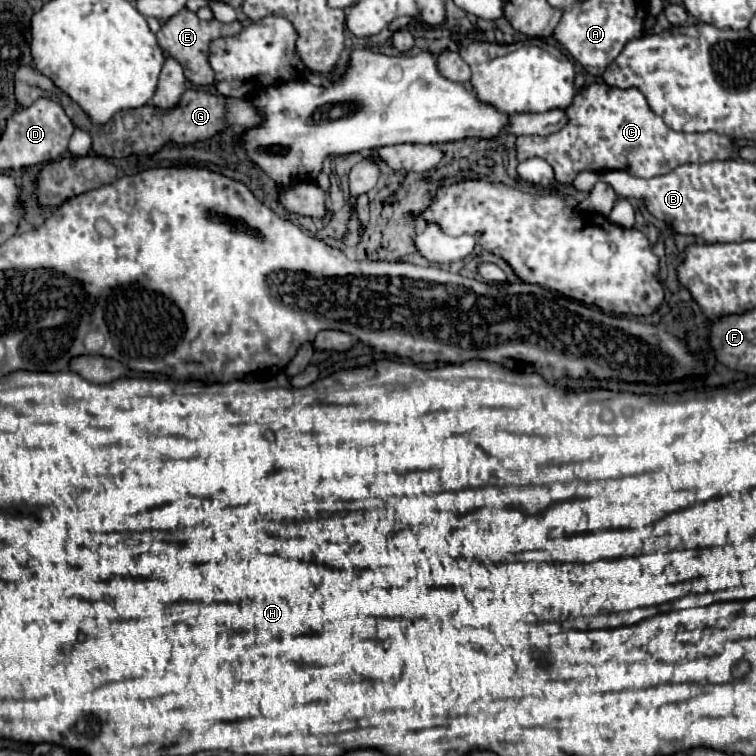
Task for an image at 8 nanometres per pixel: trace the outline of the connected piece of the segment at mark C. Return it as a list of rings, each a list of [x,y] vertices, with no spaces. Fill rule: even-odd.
[[[593,83],[577,91],[573,103],[565,109],[569,123],[547,137],[523,135],[517,137],[519,161],[541,157],[553,171],[561,185],[571,185],[581,171],[617,169],[639,177],[665,175],[685,163],[707,163],[715,159],[733,157],[733,141],[713,131],[707,133],[677,133],[649,109],[645,95],[639,89],[619,89],[607,83]]]

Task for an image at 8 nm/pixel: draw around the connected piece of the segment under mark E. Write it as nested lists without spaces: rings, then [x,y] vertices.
[[[183,9],[161,25],[161,29],[157,31],[157,41],[167,55],[171,55],[173,59],[177,59],[181,63],[181,67],[185,69],[185,77],[191,83],[195,83],[195,85],[213,85],[215,83],[215,73],[213,73],[213,69],[209,67],[209,61],[207,61],[209,41],[213,41],[217,37],[237,35],[241,29],[243,29],[243,25],[239,21],[233,21],[233,23],[221,23],[217,19],[201,21],[193,11]]]

